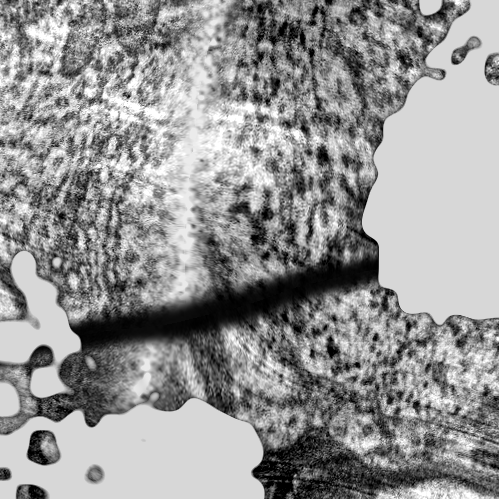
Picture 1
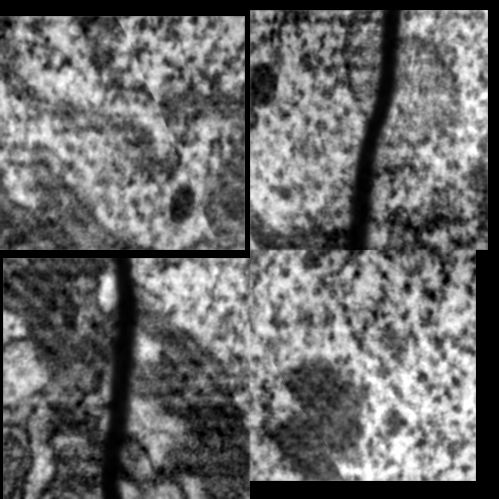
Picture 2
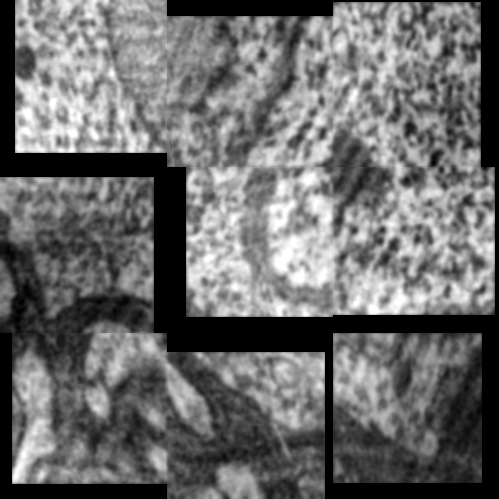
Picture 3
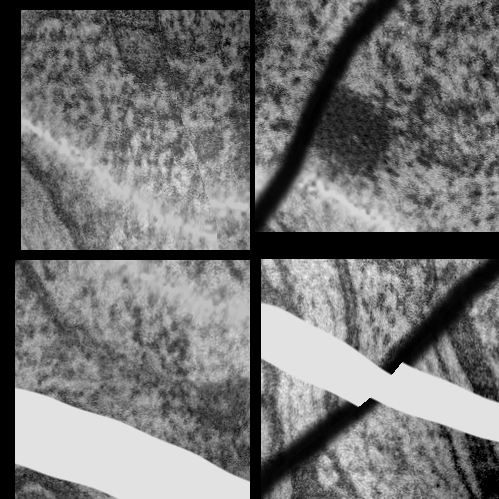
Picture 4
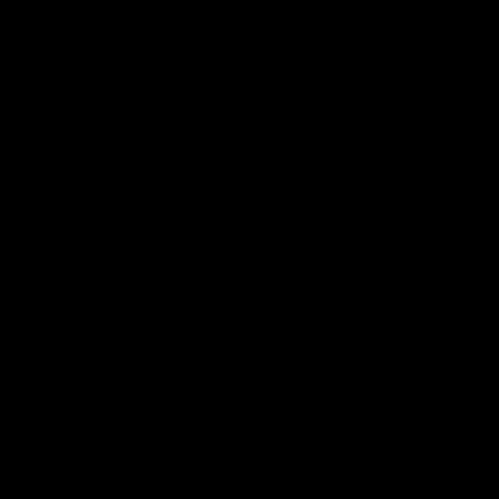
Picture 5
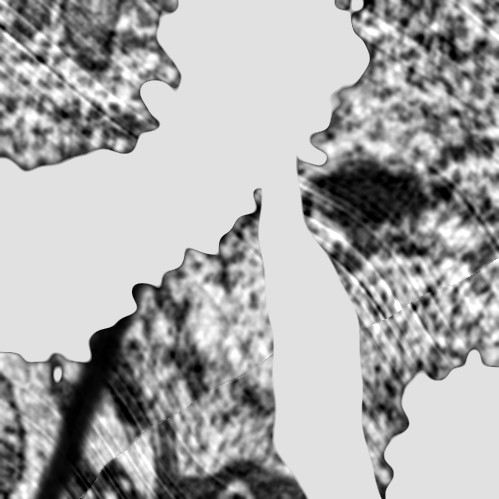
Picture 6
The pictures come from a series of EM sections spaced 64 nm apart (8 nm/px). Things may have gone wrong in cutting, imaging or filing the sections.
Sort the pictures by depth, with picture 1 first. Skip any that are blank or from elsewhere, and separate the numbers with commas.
1, 6, 4, 3, 2

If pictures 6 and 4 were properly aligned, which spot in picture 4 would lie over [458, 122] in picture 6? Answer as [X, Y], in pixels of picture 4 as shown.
[420, 81]

